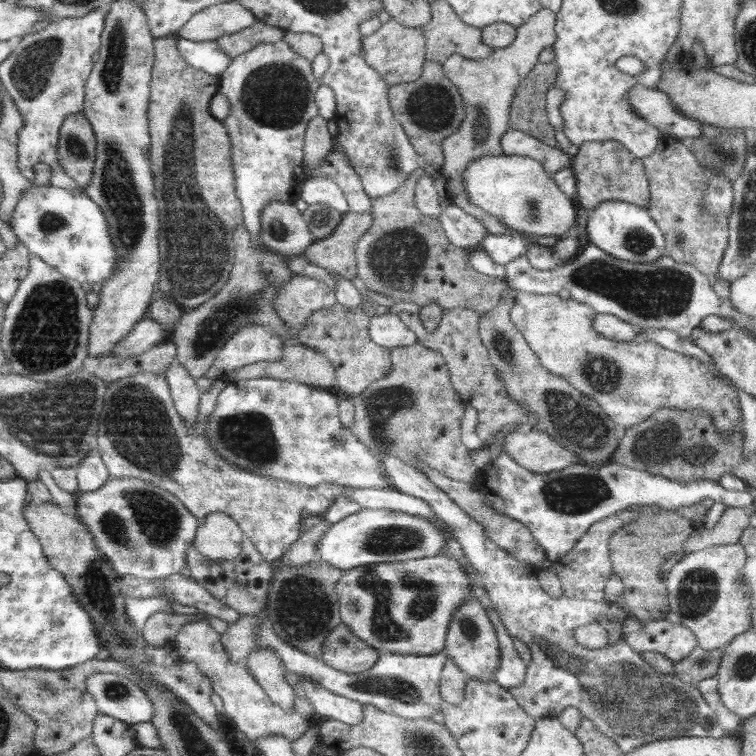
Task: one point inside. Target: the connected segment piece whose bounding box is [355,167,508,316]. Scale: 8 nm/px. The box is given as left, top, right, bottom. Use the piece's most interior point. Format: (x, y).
(405, 256)

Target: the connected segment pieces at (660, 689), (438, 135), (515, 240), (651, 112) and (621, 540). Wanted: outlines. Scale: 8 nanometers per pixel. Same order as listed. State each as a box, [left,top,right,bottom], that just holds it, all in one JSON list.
[[381,455,727,753],[388,60,465,170],[482,232,535,266],[627,85,703,139],[610,509,697,622]]

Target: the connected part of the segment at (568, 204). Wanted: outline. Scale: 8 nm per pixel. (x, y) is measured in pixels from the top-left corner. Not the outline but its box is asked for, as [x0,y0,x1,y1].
[463,155,577,237]

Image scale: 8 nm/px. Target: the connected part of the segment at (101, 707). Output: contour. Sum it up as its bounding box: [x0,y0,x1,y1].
[85,672,154,726]

